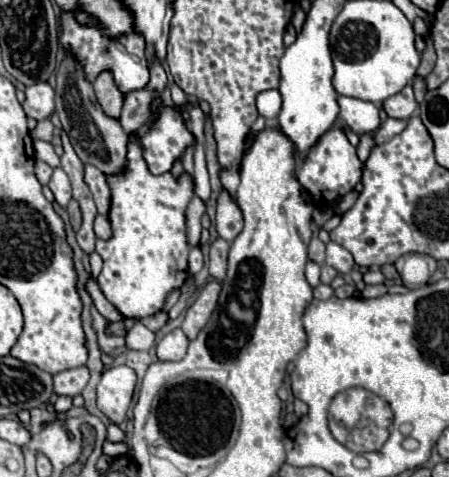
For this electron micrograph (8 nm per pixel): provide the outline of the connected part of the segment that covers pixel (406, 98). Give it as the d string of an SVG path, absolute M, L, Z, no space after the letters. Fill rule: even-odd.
M407 84L399 94L387 98L383 102L383 108L387 112L387 116L391 118L399 118L399 120L409 120L411 114L417 110L417 100L415 100L415 94L413 94L413 86Z

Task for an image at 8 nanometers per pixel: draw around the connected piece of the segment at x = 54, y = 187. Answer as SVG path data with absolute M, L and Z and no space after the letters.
M55 168L53 176L49 180L49 188L55 194L57 204L67 206L71 200L71 184L69 184L69 176L63 172L63 168Z

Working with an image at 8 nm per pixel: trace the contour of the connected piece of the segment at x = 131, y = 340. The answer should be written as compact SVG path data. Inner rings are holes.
M137 322L127 334L127 348L131 350L149 350L155 344L155 334Z

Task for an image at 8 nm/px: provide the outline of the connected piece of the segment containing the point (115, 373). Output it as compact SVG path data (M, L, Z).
M111 366L103 372L97 386L97 408L111 424L125 424L127 410L135 392L137 376L129 366Z

